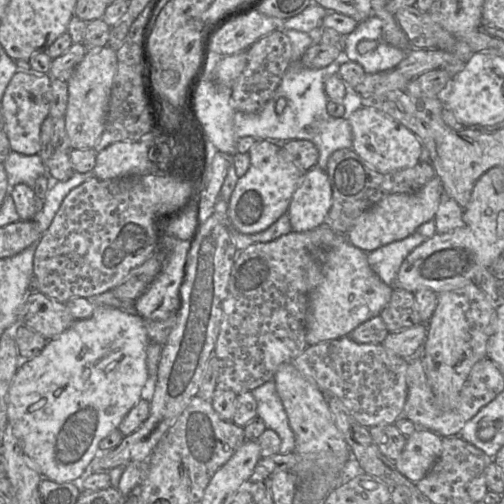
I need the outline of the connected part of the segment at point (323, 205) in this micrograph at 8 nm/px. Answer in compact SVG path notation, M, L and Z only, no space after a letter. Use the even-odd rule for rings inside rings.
M314 167L306 171L302 180L293 193L288 215L292 231L305 232L312 230L324 223L332 204L332 189L326 171Z

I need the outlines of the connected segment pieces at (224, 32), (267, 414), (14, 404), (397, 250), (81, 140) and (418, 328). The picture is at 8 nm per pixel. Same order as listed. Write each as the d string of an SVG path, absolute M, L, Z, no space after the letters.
M253 11L224 25L208 40L206 54L210 61L211 52L220 56L230 56L246 51L261 37L281 26L278 19Z
M274 380L253 389L251 393L257 402L257 417L263 420L266 429L273 430L281 439L279 454L285 455L294 452L294 433L277 394Z
M96 306L90 318L75 320L67 330L48 340L39 355L19 366L7 395L8 424L11 425L13 433L19 440L24 453L40 468L43 478L56 483L70 482L79 484L87 467L100 452L100 441L112 431L117 430L127 413L141 400L142 390L148 379L147 347L149 343L146 320L135 311L125 311L111 306Z
M416 231L411 235L367 252L371 269L389 286L395 286L398 270L407 255L427 238Z
M111 47L90 49L68 80L68 105L64 118L71 149L93 148L100 139L106 123L117 63L117 52Z
M419 323L400 331L389 332L381 344L398 356L409 357L423 346L427 332L428 323Z

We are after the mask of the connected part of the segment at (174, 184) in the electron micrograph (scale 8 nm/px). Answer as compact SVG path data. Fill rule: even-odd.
M157 173L106 180L93 177L72 189L35 250L33 274L38 279L40 292L59 302L66 302L72 297L89 298L112 290L132 269L156 253L163 213L181 205L190 191L189 183L182 178Z

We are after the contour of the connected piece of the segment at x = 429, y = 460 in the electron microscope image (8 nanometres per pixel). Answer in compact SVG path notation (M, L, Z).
M416 429L407 437L404 449L394 464L402 475L416 483L429 472L441 451L440 435L426 429Z

